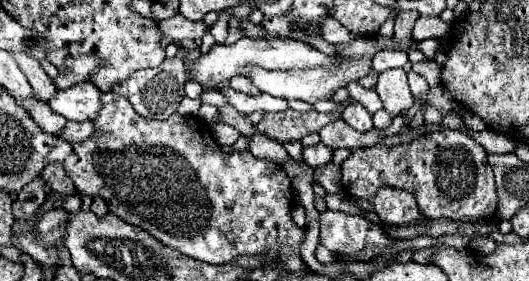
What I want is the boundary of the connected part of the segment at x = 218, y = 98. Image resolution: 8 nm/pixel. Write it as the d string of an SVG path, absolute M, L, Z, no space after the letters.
M209 90L209 92L203 92L201 102L205 102L205 104L215 104L217 108L221 108L221 106L227 104L227 98L223 96L221 90Z

